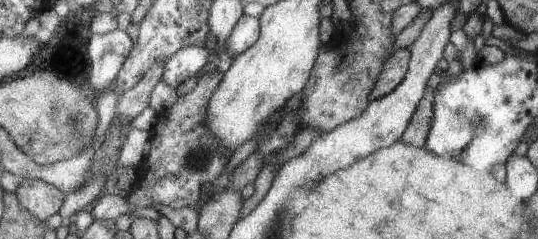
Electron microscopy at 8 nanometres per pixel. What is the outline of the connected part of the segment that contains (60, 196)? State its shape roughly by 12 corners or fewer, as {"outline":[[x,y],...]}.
{"outline":[[25,178],[16,195],[41,222],[59,213],[67,193]]}

